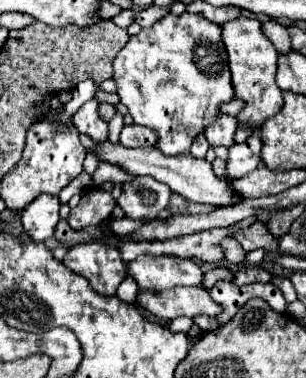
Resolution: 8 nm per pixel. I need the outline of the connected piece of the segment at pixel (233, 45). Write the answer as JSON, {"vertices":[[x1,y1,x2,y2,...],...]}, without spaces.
{"vertices":[[235,19,231,23,223,25,223,43,229,55,229,67,231,67,231,81,235,97,245,101,245,107,239,111,237,121,239,127,251,127,257,129,263,125,267,117,277,113,283,107,283,93,275,83,275,71,277,71,277,49,261,31,261,23,253,19]]}

